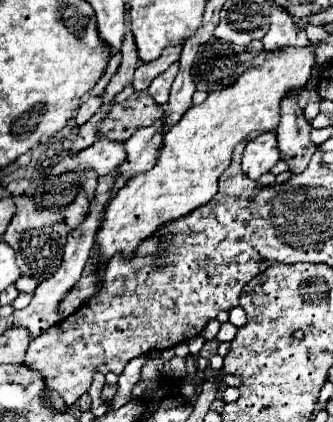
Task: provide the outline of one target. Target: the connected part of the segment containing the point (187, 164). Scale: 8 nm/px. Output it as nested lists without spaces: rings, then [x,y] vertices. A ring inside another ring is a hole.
[[[288,47],[276,55],[268,53],[266,61],[260,67],[252,67],[248,69],[232,87],[224,89],[224,91],[216,91],[210,93],[208,99],[202,105],[192,105],[182,119],[170,127],[166,131],[166,139],[164,139],[164,149],[160,151],[158,163],[146,171],[144,175],[136,175],[132,177],[132,181],[128,181],[128,187],[122,187],[120,193],[116,193],[116,197],[110,201],[106,215],[104,215],[104,223],[102,223],[102,231],[96,235],[96,243],[92,247],[92,255],[84,267],[84,273],[80,277],[80,281],[66,293],[66,297],[60,301],[58,305],[58,313],[62,313],[64,317],[70,317],[72,313],[76,313],[90,297],[96,295],[98,291],[98,281],[96,281],[96,273],[116,255],[124,255],[124,259],[132,259],[136,249],[140,247],[140,243],[152,235],[156,235],[156,231],[170,223],[176,221],[188,213],[192,213],[194,209],[198,209],[200,205],[206,205],[218,191],[218,179],[222,175],[224,169],[228,169],[230,161],[232,161],[232,151],[236,147],[238,141],[258,135],[262,131],[272,131],[278,121],[280,121],[280,101],[282,97],[292,91],[294,87],[306,85],[306,81],[310,79],[312,67],[316,65],[316,57],[314,57],[314,47]]]

